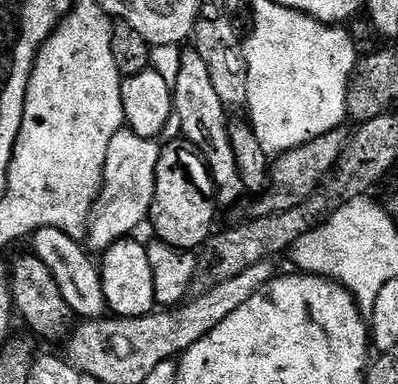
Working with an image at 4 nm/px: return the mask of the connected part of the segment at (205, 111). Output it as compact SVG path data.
M182 48L178 75L172 86L173 112L176 124L181 124L180 136L205 158L205 164L208 165L215 182L216 200L226 201L229 205L235 204L240 197L243 197L243 186L235 151L231 147L229 138L230 118L227 116L225 104L215 91L215 86L211 84L211 74L207 71L207 63L203 63L203 55L199 55L197 49Z

